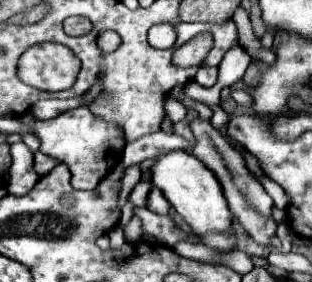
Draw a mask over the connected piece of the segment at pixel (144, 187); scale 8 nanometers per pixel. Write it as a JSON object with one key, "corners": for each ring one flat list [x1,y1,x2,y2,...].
{"corners":[[139,182,139,184,133,188,129,200,131,200,135,206,145,206,145,196,149,194,149,190,151,190,151,184,149,184,149,182]]}

